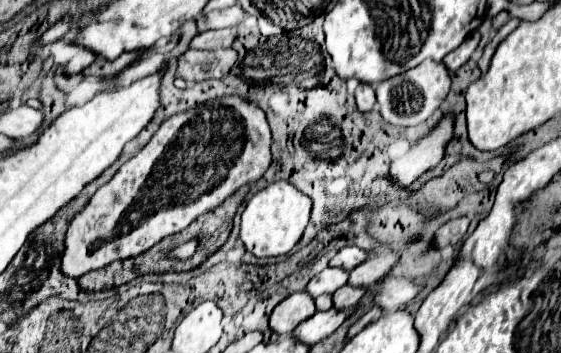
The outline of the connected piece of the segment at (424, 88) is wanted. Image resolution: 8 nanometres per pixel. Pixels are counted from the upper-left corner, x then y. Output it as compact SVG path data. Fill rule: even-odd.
M425 60L421 62L421 66L415 66L413 70L407 70L393 78L377 82L373 88L377 92L379 112L389 124L415 126L415 124L425 122L435 110L439 110L439 106L443 104L443 100L447 98L451 90L451 76L443 62Z

